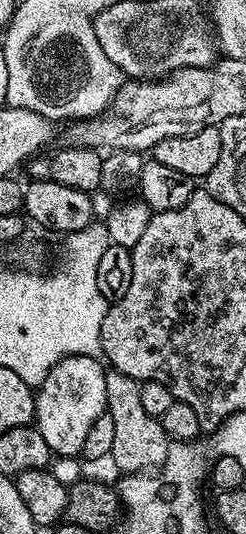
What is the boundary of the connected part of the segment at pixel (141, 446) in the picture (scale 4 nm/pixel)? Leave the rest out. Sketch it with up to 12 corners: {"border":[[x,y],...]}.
{"border":[[105,372],[111,463],[149,473],[171,440],[140,404],[138,380]]}

